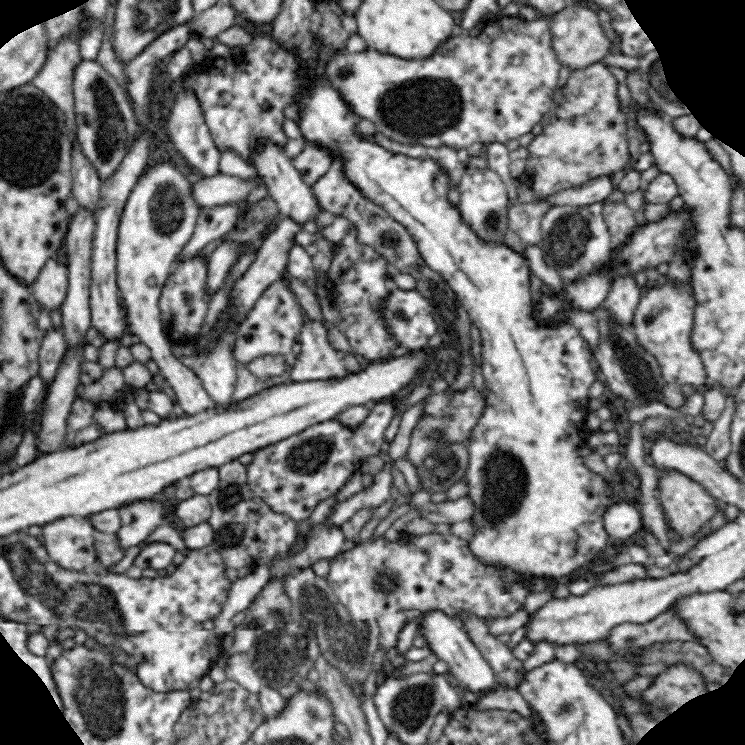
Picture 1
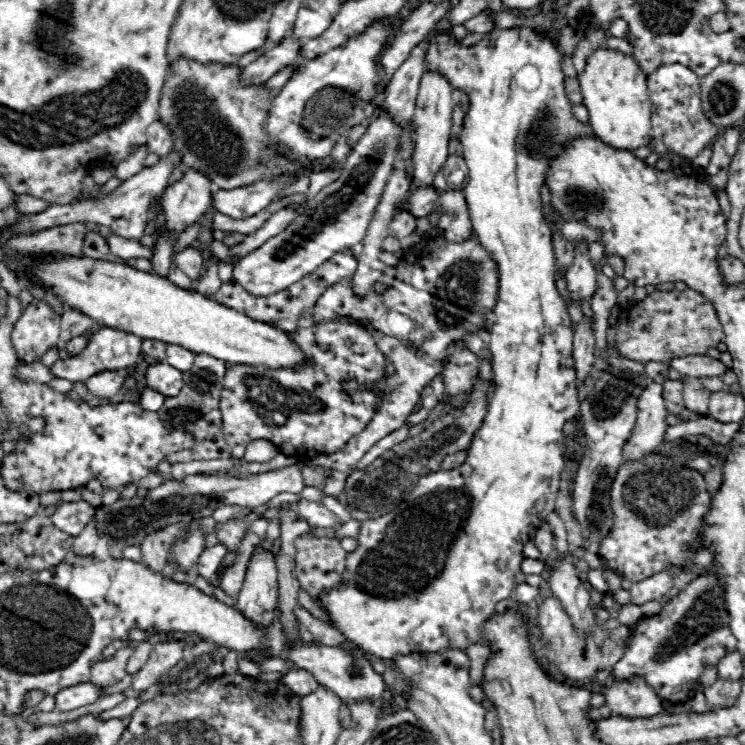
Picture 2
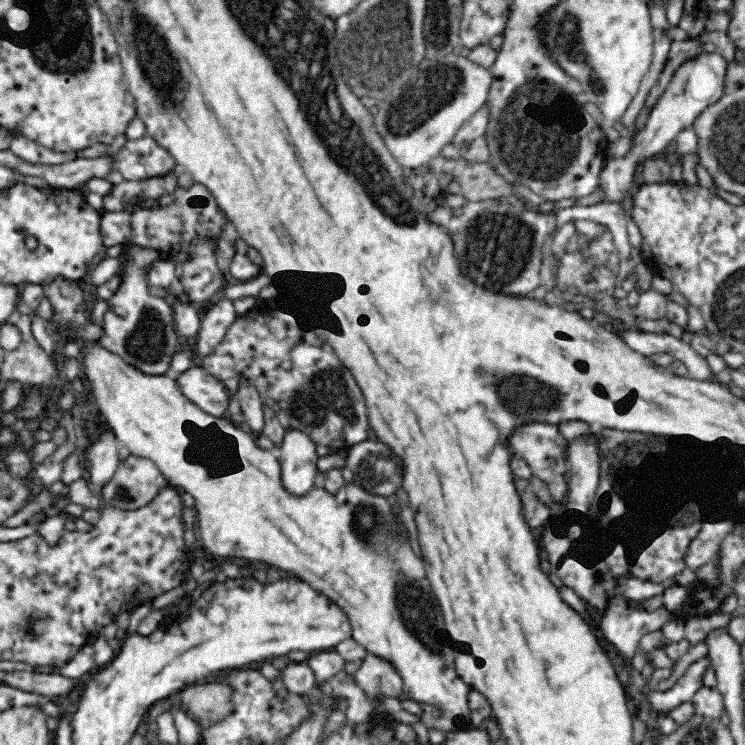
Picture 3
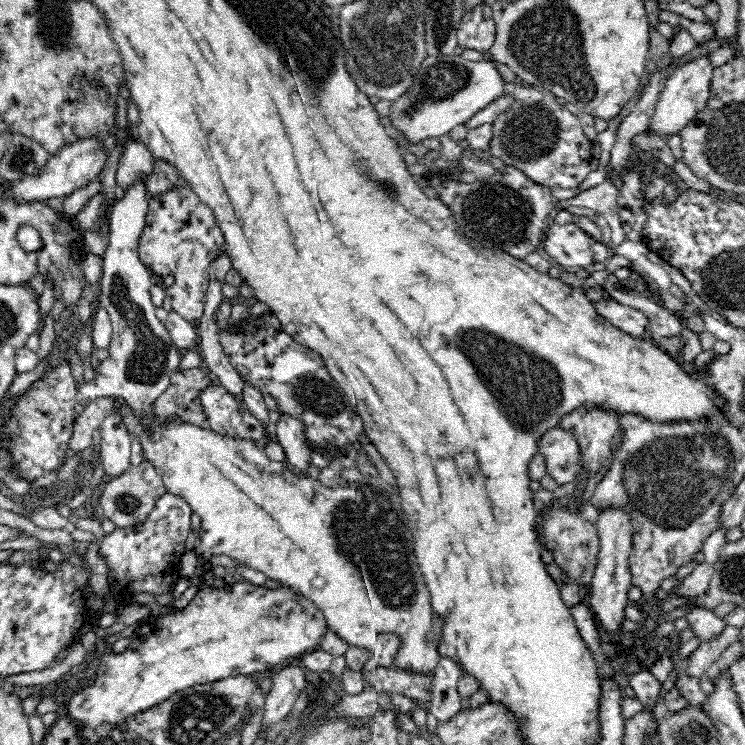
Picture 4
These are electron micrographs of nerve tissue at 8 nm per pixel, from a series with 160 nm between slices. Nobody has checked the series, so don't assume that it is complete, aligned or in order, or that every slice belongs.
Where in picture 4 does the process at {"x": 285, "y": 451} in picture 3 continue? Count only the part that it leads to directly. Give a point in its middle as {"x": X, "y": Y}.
{"x": 290, "y": 433}

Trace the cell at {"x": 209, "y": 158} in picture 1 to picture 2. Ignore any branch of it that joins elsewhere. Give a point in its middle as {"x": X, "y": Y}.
{"x": 421, "y": 23}

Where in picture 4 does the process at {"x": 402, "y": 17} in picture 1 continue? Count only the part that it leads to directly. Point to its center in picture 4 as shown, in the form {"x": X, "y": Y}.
{"x": 586, "y": 48}

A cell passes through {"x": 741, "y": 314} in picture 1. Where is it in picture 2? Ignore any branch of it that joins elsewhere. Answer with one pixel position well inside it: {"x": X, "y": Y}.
{"x": 667, "y": 226}

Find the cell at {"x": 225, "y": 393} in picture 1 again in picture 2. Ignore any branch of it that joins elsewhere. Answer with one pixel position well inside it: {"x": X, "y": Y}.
{"x": 338, "y": 217}

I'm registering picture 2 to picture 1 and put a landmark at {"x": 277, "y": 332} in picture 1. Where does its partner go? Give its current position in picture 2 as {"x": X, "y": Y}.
{"x": 331, "y": 288}

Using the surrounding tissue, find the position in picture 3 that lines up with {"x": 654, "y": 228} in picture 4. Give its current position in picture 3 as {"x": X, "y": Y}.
{"x": 662, "y": 239}

